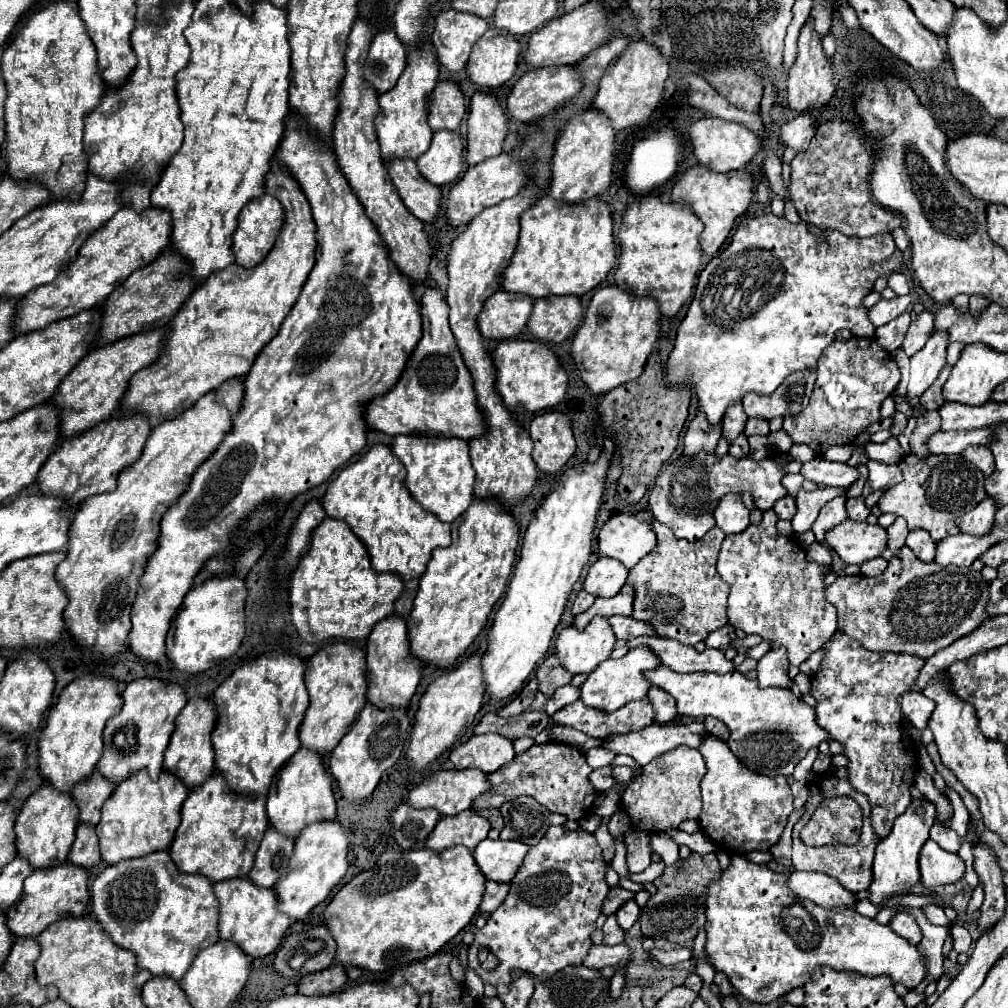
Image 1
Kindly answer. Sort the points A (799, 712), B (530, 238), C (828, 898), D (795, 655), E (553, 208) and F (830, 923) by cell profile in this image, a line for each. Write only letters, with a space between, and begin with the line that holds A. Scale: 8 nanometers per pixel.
A
B E
C
D
F

